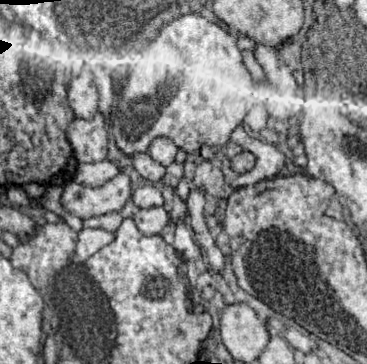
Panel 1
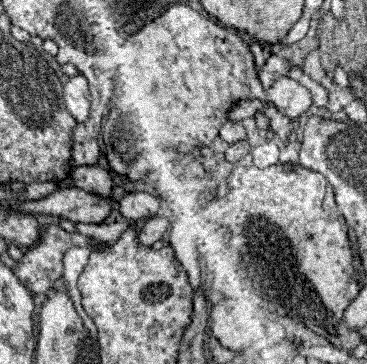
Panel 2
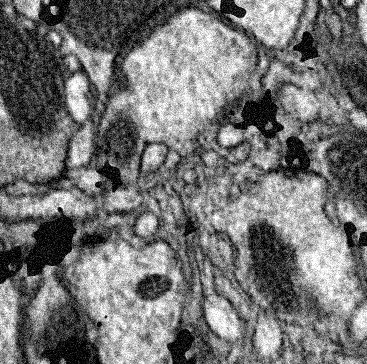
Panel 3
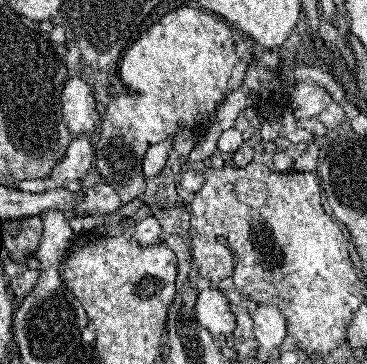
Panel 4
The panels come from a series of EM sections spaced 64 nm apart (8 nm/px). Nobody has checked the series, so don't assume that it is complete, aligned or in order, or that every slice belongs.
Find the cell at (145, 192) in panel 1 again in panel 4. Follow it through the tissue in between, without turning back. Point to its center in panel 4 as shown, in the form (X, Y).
(100, 199)

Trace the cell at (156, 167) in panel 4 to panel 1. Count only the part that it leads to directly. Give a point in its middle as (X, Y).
(163, 150)

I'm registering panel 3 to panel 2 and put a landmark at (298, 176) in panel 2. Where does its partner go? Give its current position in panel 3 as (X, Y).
(300, 182)

